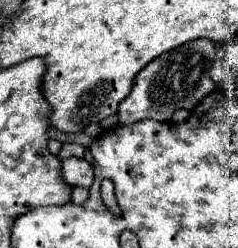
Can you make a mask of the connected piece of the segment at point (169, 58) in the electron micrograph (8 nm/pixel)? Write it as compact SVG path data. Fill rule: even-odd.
M196 39L162 53L136 75L130 95L118 105L118 123L130 125L142 119L170 121L174 111L178 109L192 111L196 107L196 81L198 81L198 103L214 89L214 81L208 75L214 61L216 61L216 49L214 43L208 39Z

